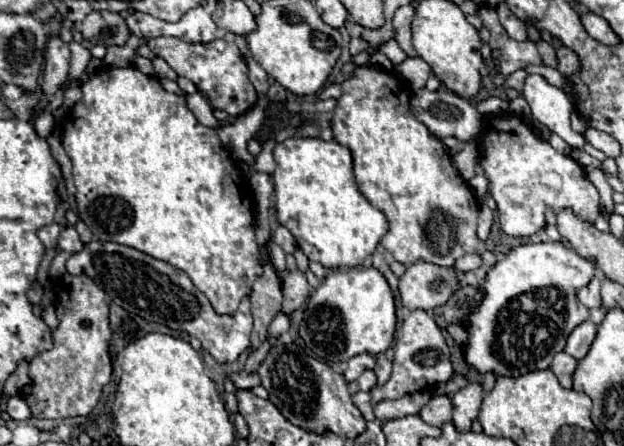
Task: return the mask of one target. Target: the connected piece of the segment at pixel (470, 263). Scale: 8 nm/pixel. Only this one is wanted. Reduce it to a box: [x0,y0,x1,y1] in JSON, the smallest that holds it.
[456,254,482,272]

